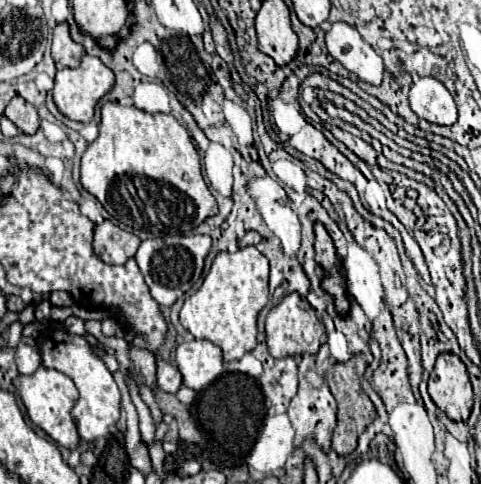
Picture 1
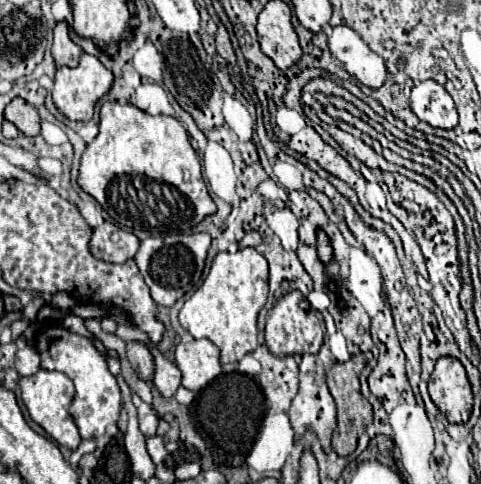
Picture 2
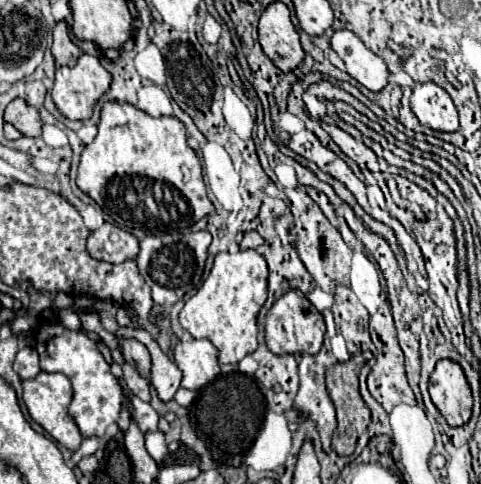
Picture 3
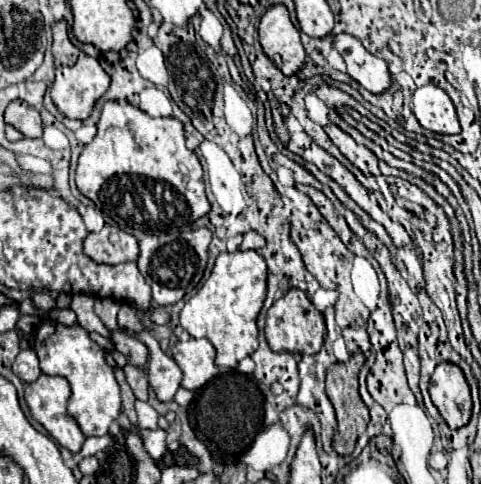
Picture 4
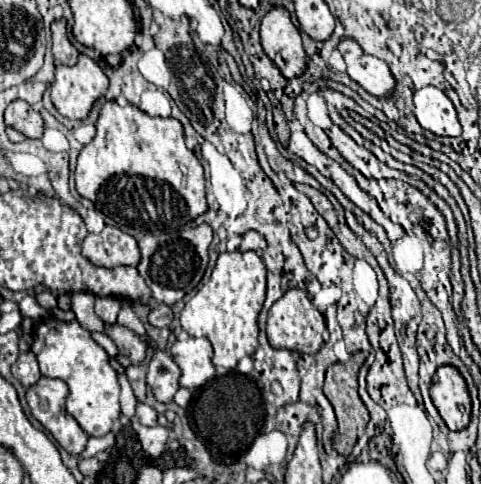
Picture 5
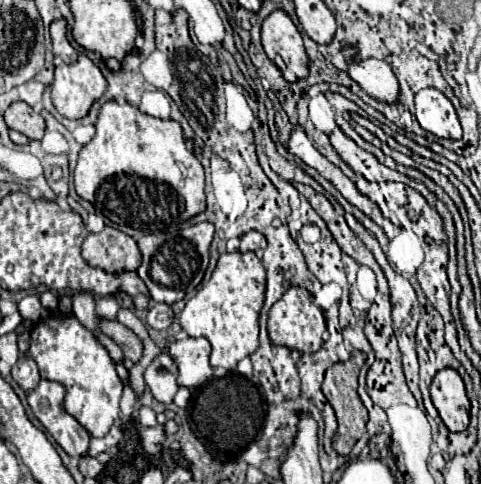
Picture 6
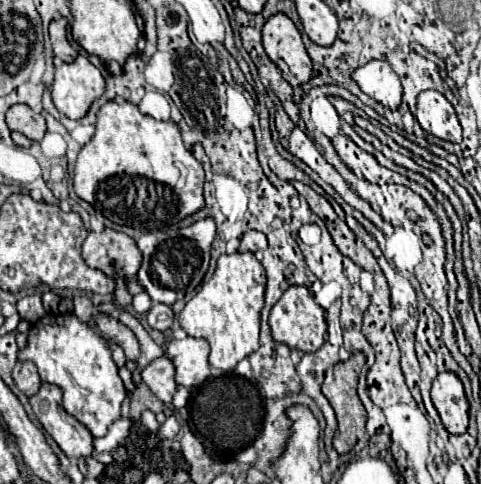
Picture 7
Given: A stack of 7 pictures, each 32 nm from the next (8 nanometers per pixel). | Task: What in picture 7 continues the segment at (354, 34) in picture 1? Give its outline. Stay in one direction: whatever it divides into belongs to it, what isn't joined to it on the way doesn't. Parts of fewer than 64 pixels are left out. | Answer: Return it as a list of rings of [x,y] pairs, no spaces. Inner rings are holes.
[[[372,60],[354,70],[352,78],[364,94],[380,102],[388,110],[398,110],[402,104],[402,82],[392,66],[384,60]]]

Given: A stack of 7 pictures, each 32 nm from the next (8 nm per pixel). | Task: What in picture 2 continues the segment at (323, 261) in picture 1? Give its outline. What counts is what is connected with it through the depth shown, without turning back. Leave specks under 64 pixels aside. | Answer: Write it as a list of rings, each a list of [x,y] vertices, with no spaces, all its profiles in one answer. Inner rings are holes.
[[[318,232],[318,256],[324,262],[330,262],[330,258],[332,258],[332,248],[330,248],[328,238],[324,236],[324,232]]]

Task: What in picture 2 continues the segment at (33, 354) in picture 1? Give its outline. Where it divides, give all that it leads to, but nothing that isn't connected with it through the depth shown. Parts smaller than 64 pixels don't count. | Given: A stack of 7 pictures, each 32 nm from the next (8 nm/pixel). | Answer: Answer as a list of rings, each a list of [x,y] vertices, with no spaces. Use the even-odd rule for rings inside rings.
[[[20,346],[16,352],[16,370],[20,376],[34,376],[40,370],[40,354],[34,346]]]

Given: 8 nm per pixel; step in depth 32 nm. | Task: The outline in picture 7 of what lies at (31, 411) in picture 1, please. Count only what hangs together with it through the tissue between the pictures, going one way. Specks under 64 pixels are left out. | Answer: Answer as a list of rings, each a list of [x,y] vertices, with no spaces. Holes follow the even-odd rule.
[[[42,384],[40,392],[30,398],[34,416],[60,446],[68,458],[92,456],[94,436],[74,416],[62,408],[62,392],[54,384]]]

